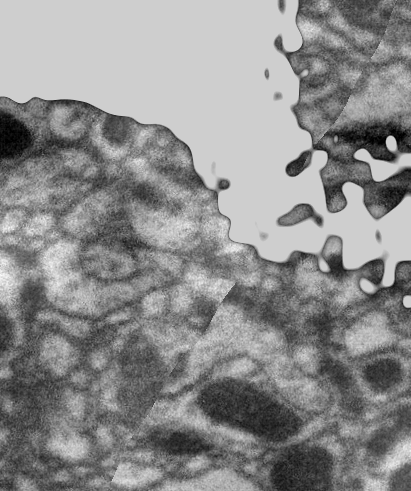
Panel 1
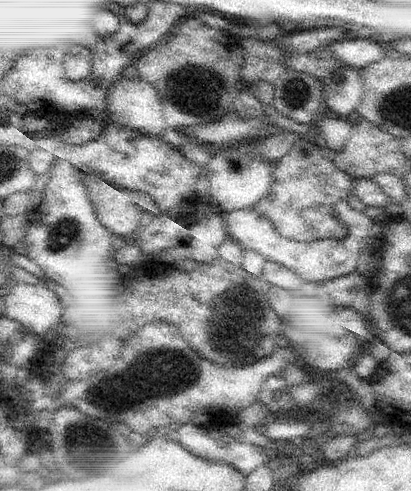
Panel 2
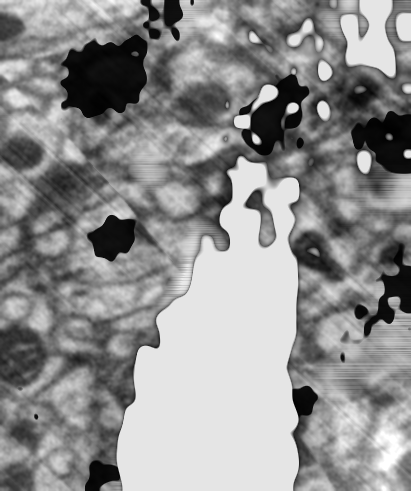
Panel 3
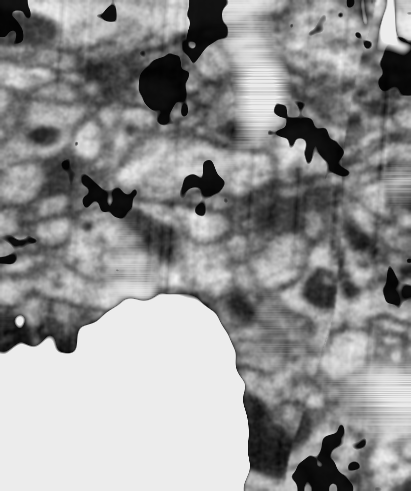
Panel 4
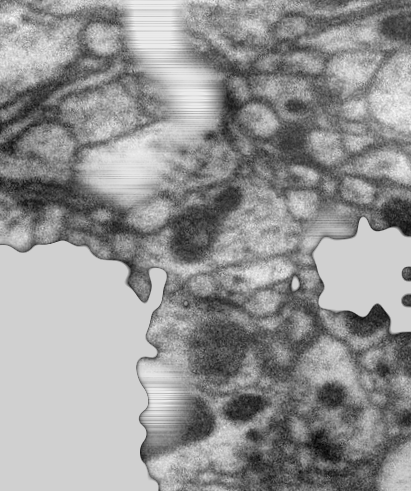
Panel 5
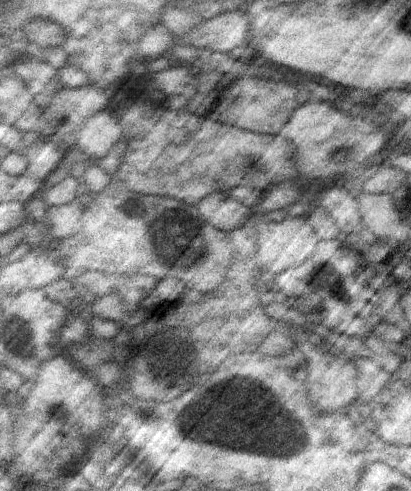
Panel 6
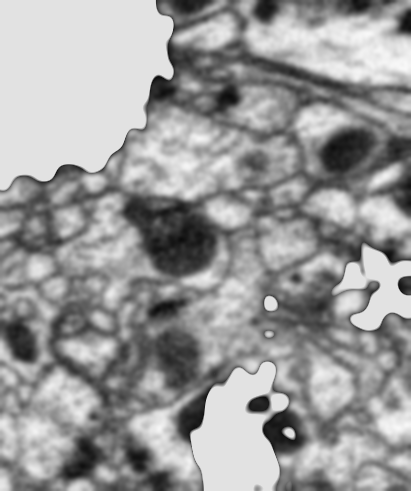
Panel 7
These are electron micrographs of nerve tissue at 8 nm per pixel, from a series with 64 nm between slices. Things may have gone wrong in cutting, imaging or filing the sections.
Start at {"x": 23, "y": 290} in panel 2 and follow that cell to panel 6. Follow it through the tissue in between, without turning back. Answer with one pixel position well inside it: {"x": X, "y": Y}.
{"x": 332, "y": 380}

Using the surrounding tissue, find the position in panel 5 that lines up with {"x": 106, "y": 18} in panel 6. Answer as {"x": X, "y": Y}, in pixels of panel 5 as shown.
{"x": 235, "y": 10}

